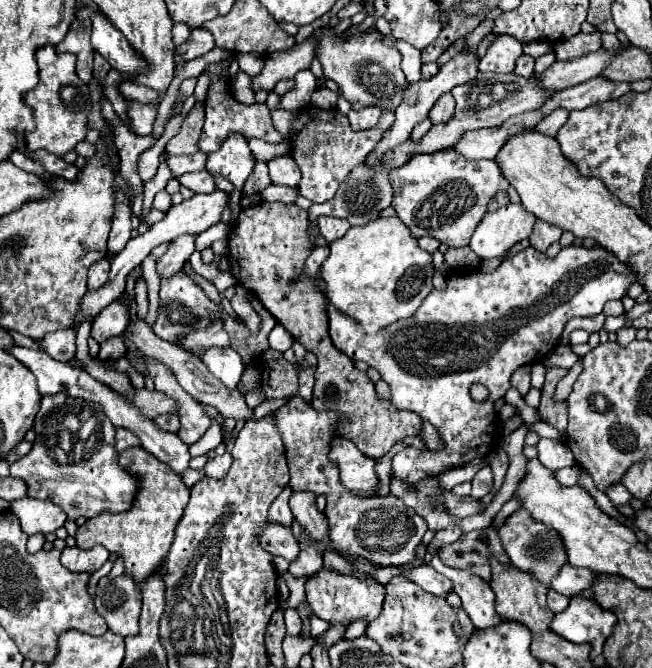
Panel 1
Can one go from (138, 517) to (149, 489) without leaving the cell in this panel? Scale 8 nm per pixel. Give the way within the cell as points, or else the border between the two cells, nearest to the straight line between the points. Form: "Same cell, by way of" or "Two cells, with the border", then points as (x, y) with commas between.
Same cell, by way of (146, 514)

